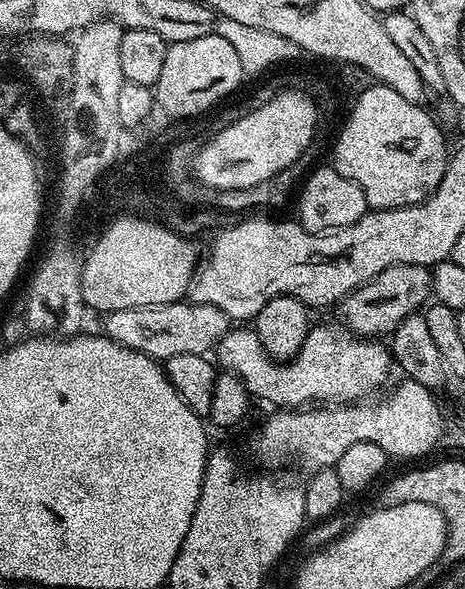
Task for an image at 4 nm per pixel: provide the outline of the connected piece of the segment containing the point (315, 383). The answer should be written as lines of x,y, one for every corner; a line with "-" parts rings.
343,324
312,325
305,336
305,344
301,344
295,357
286,364
280,364
265,352
254,329
232,328
218,344
217,362
226,373
236,374
243,381
252,399
264,398
272,402
272,407
307,408
312,404
345,406
362,403
374,395
371,394
374,390
382,391
388,385
387,377
393,371
393,357
390,349
381,343
359,337

